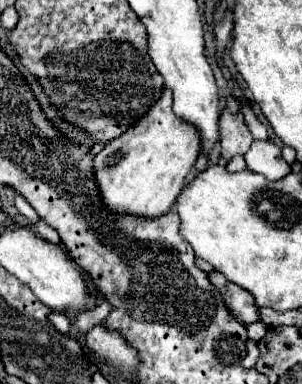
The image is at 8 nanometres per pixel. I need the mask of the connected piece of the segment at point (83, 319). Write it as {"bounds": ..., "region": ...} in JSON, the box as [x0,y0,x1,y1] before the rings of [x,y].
{"bounds":[72,300,111,331],"region":[[[103,300],[95,310],[91,312],[83,312],[72,323],[74,328],[82,328],[83,331],[91,329],[93,326],[103,322],[111,310],[111,304],[107,300]]]}

